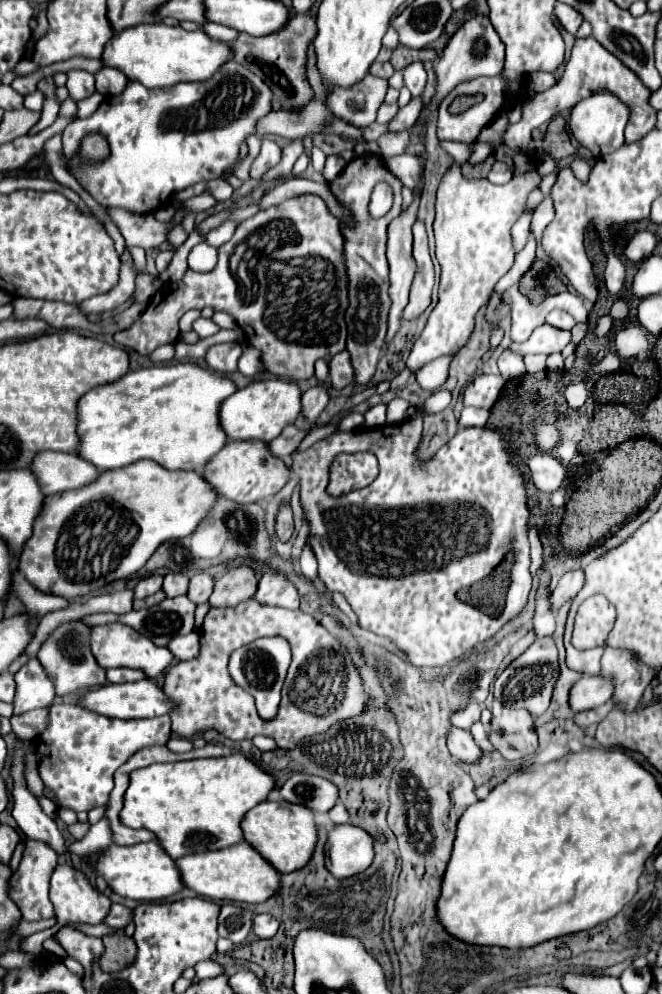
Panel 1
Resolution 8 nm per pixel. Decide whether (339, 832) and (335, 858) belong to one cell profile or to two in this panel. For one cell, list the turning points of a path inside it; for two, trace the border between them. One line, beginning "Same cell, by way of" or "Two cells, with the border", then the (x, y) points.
Same cell, by way of (338, 845)

